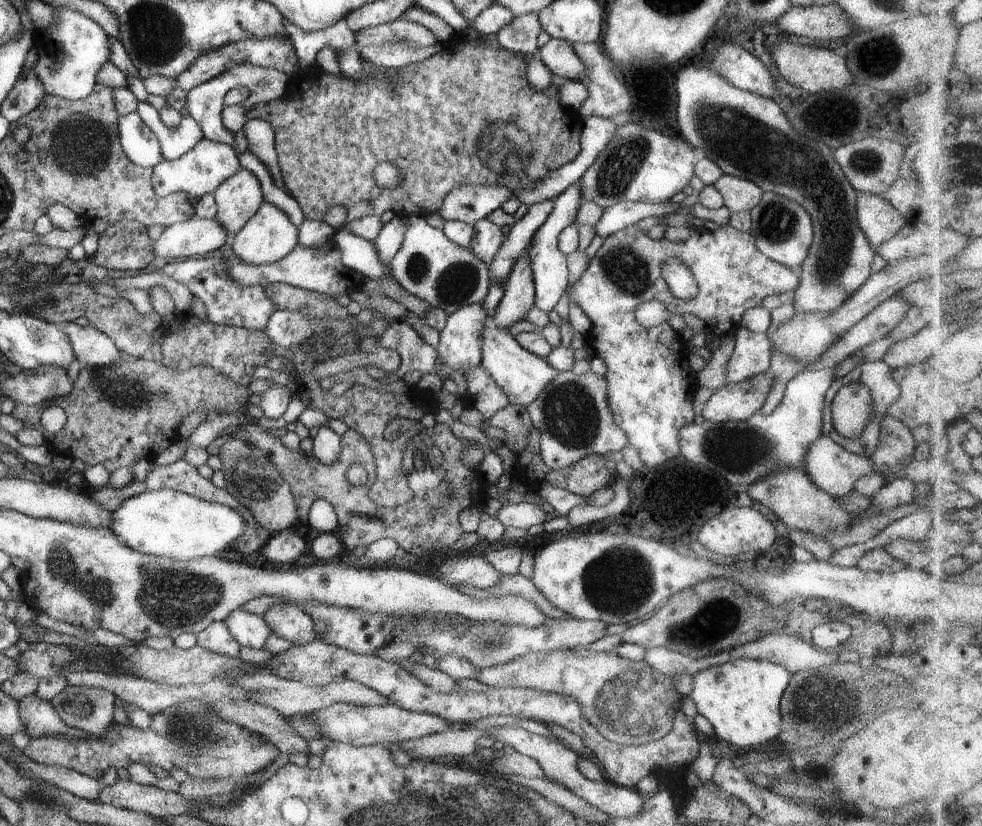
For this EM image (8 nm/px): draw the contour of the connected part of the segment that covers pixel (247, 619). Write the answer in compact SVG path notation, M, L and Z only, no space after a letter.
M241 607L235 608L222 620L240 646L263 650L263 644L272 632L261 616L247 614Z

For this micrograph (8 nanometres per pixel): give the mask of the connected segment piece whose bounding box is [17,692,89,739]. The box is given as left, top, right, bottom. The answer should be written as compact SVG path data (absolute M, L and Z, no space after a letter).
M33 692L20 698L18 701L18 713L21 724L26 727L26 734L29 737L50 736L61 734L68 738L89 739L89 733L79 728L67 726L57 716L49 701L37 698Z

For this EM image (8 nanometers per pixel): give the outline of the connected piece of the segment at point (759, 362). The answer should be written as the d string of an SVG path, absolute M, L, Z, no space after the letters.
M737 327L732 334L734 346L724 369L725 385L766 372L772 352L766 333Z

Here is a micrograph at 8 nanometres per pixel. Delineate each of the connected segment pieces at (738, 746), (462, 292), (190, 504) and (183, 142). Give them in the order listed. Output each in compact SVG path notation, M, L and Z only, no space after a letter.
M740 658L695 672L691 676L691 694L688 697L694 702L697 713L711 723L716 740L723 740L736 750L756 749L760 744L775 739L781 732L779 700L790 676L791 673L785 668L769 661Z
M406 216L407 228L401 248L389 261L389 272L410 294L433 308L451 314L458 308L475 304L487 294L490 274L486 264L473 256L470 248L463 248L445 238L442 230L426 223L424 217Z
M163 488L145 490L123 500L111 512L111 520L106 526L117 536L119 544L125 544L135 552L177 560L214 556L225 550L229 542L245 529L243 518L229 506L203 502L188 494Z
M138 101L135 111L156 136L163 159L176 159L204 138L199 124L189 115L182 117L177 126L169 128L161 122L157 109L147 102Z

